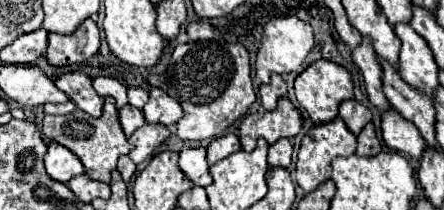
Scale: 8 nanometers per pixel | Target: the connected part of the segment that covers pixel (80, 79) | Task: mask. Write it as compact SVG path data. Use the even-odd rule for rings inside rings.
M69 72L55 80L55 86L63 90L81 110L91 114L93 118L99 118L103 112L103 98L95 92L91 78L83 72Z

